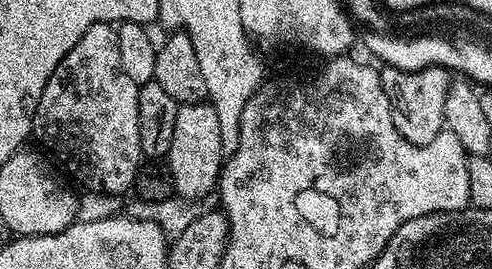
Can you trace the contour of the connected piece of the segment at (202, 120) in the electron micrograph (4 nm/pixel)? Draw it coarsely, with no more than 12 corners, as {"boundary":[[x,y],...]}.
{"boundary":[[216,105],[177,106],[167,172],[178,198],[212,194],[226,153]]}

